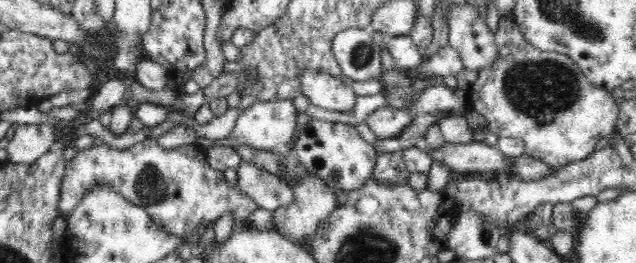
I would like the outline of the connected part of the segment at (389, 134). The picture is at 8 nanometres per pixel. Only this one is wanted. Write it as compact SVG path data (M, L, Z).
M393 104L370 114L366 123L377 139L388 139L400 136L406 126L412 124L413 118L407 108L400 109Z

